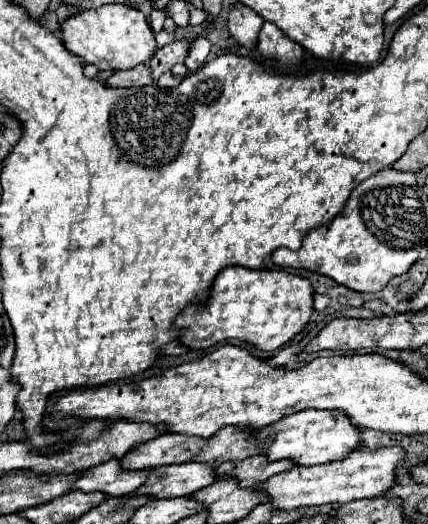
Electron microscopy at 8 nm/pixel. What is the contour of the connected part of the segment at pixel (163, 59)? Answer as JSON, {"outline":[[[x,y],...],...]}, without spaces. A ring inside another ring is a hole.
{"outline":[[[182,39],[182,41],[174,41],[174,43],[168,43],[164,45],[162,49],[158,49],[150,61],[150,69],[152,69],[152,79],[158,81],[158,77],[162,73],[166,73],[172,65],[176,63],[184,63],[186,59],[186,53],[188,53],[188,45],[190,41],[188,39]]]}

